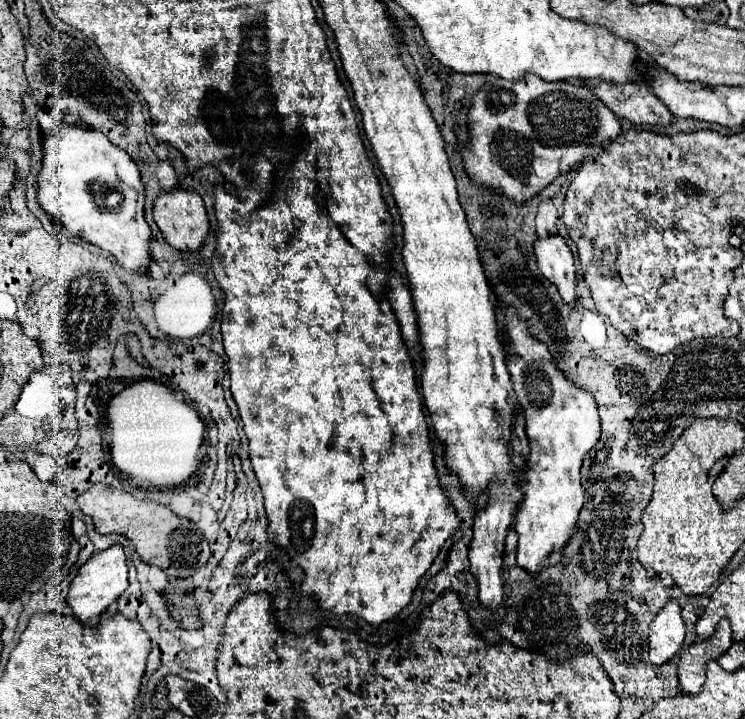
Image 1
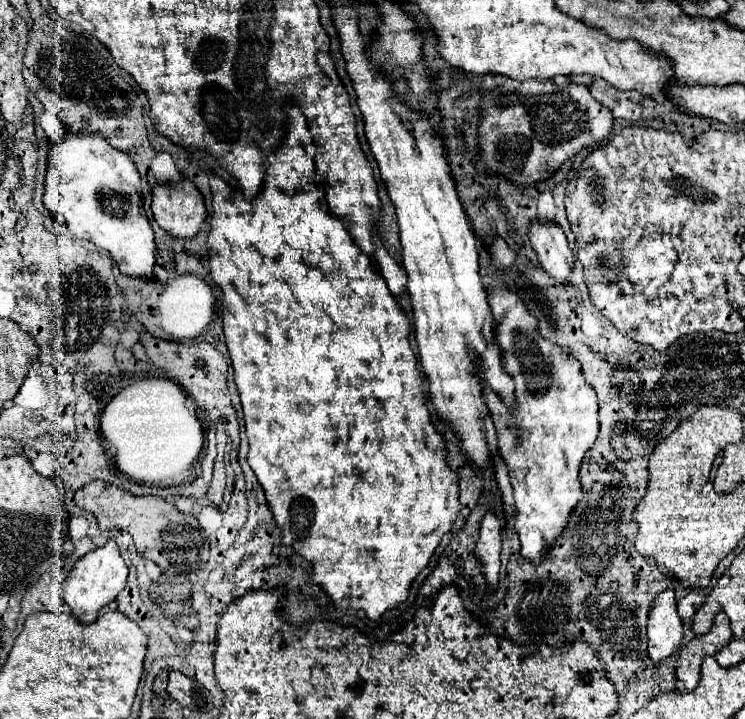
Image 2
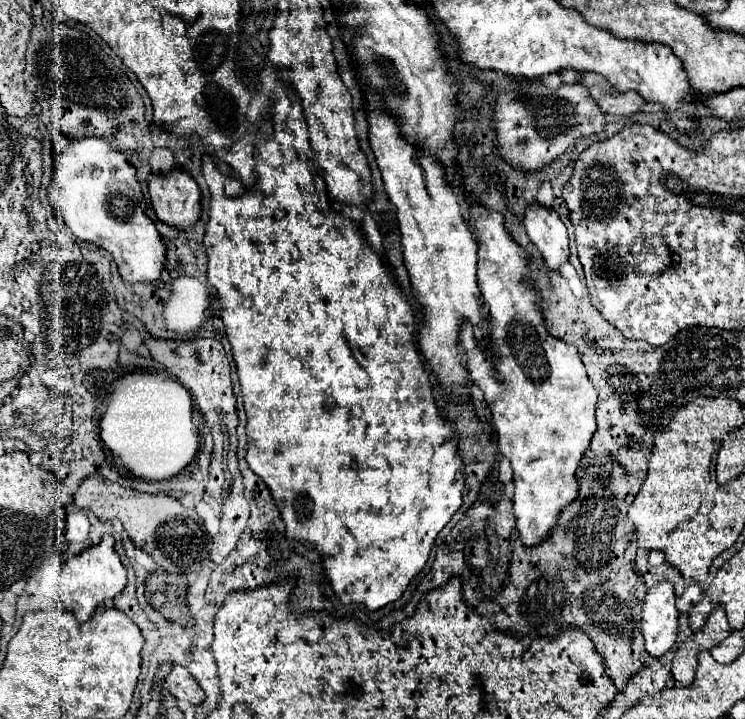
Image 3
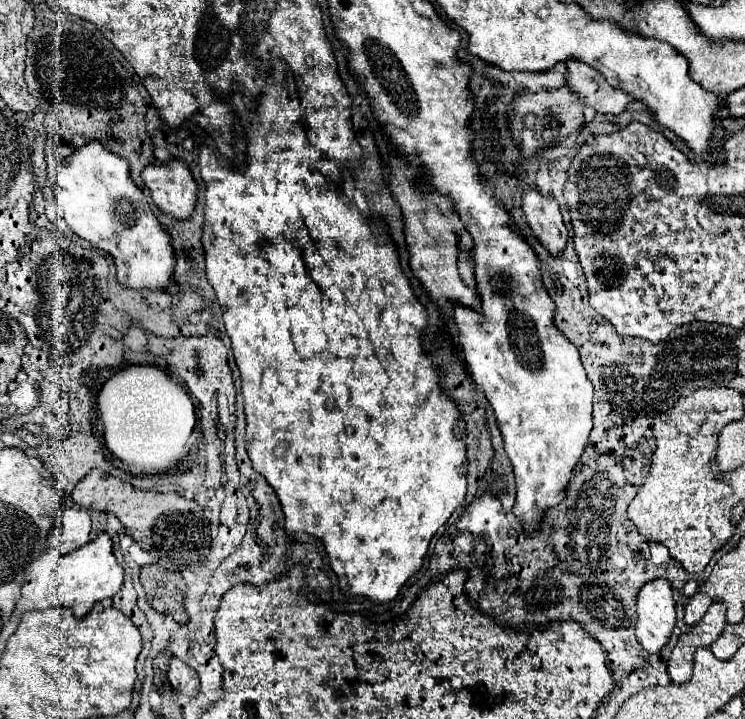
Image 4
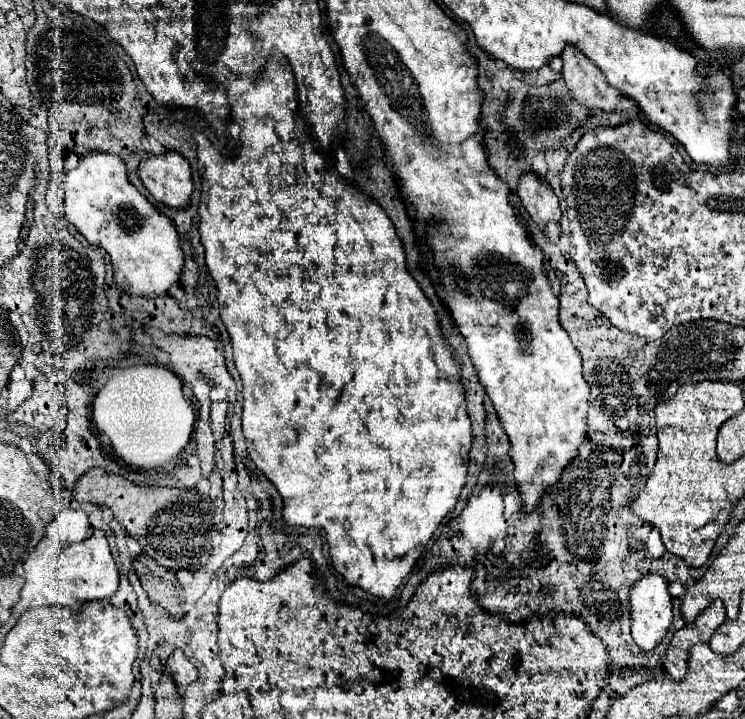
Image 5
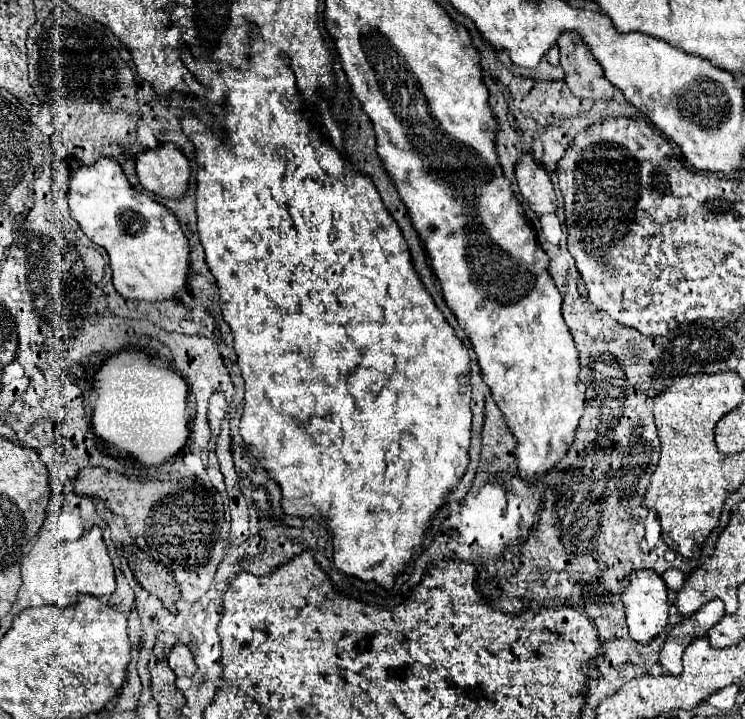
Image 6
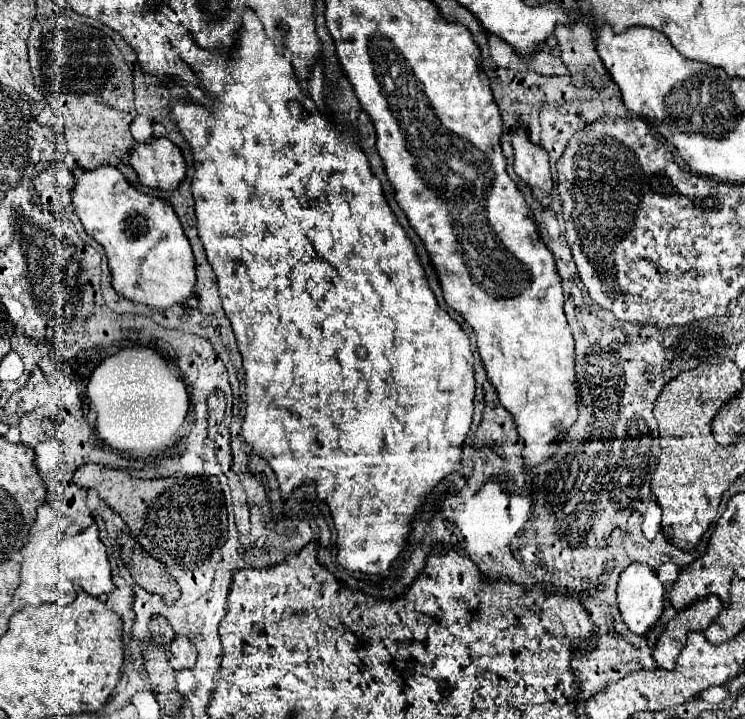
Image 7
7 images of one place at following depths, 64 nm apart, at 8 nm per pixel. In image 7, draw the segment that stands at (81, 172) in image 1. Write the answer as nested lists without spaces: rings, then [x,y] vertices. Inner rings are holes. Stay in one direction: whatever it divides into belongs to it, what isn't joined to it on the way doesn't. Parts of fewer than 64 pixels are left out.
[[[104,164],[86,170],[76,180],[72,206],[88,236],[106,250],[112,286],[120,296],[154,308],[170,308],[182,304],[194,292],[194,254],[178,216],[166,200],[138,192],[118,168]]]

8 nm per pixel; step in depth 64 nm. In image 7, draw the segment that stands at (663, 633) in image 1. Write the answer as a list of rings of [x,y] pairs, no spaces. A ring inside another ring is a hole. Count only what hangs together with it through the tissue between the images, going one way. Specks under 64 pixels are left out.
[[[630,564],[618,580],[618,604],[630,632],[646,636],[664,612],[664,584],[644,564]]]

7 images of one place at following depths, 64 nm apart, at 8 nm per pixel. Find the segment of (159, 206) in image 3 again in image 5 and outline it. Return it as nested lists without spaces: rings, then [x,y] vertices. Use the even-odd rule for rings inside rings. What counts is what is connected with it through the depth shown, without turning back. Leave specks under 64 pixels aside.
[[[166,152],[146,158],[140,164],[138,174],[146,190],[164,206],[182,210],[190,204],[194,190],[192,170],[186,158],[178,152]]]

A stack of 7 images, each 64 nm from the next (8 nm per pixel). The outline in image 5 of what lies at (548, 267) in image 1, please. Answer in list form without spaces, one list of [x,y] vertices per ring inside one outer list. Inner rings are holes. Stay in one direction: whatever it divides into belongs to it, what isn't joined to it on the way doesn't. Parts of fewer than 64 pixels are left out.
[[[528,172],[520,178],[518,196],[538,228],[544,230],[548,222],[560,222],[562,212],[556,194],[548,184],[542,184],[534,172]]]

